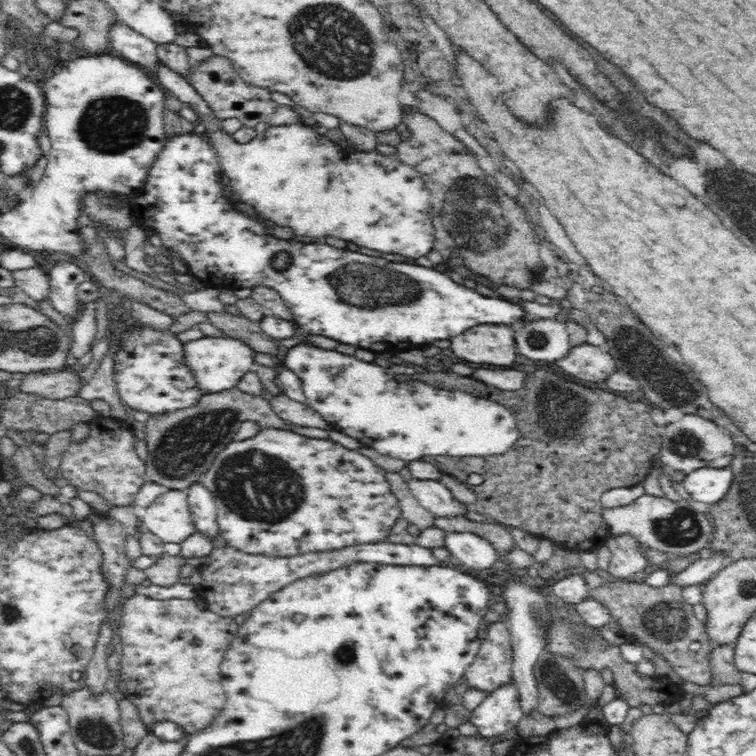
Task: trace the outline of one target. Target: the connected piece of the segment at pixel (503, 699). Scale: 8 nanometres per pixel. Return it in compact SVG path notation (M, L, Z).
M508 682L494 692L470 714L470 720L478 726L478 736L498 736L514 728L524 716L520 704L520 692L516 682Z

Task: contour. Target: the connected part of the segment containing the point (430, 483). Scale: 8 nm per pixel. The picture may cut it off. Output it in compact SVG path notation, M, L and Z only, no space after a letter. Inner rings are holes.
M410 480L408 488L416 502L424 506L436 518L466 518L472 506L460 502L444 484L438 480Z

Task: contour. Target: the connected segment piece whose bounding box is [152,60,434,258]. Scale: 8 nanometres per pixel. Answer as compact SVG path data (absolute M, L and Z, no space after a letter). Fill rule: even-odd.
M160 60L152 72L170 94L180 102L190 102L192 108L200 112L198 128L210 136L218 162L230 178L230 188L238 192L246 204L254 206L262 220L292 226L304 236L320 238L332 234L358 246L408 258L420 258L432 248L434 228L428 212L428 208L432 208L432 192L428 182L422 182L416 168L390 160L392 156L376 154L376 150L348 154L346 160L344 148L316 134L312 122L308 122L308 126L298 122L272 126L258 134L252 144L240 144L218 130L224 122L212 114L204 98L184 76L176 74Z

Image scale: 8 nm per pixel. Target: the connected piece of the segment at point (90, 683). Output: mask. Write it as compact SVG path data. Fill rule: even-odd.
M108 620L102 624L102 632L100 632L100 638L96 640L96 650L92 654L92 660L88 664L88 680L86 680L86 686L92 690L92 694L104 694L106 692L106 682L110 678L110 670L108 670L108 664L106 664L106 644L112 640L112 626L108 624Z

